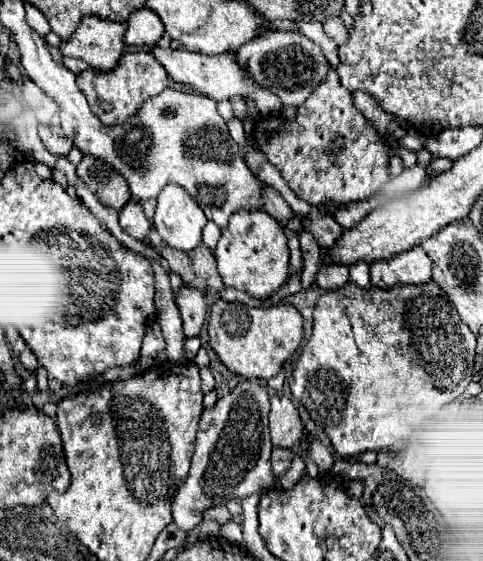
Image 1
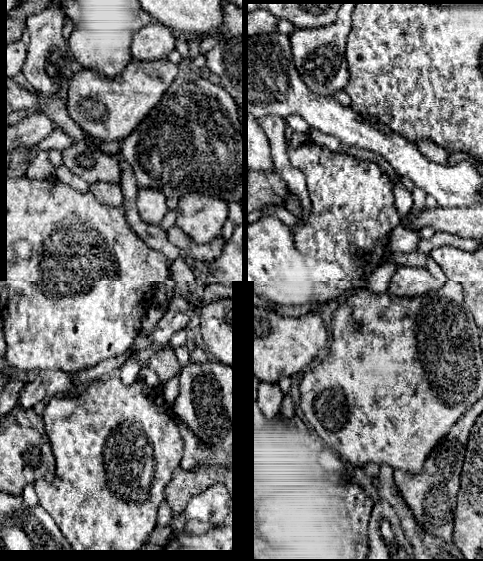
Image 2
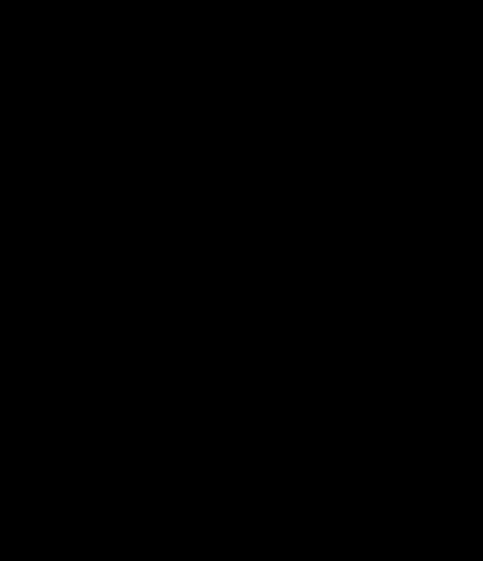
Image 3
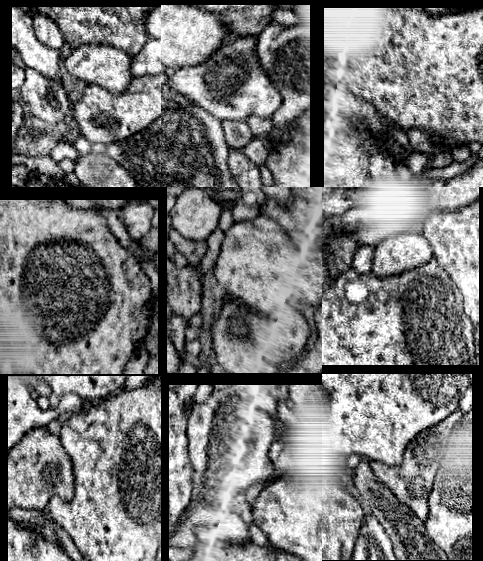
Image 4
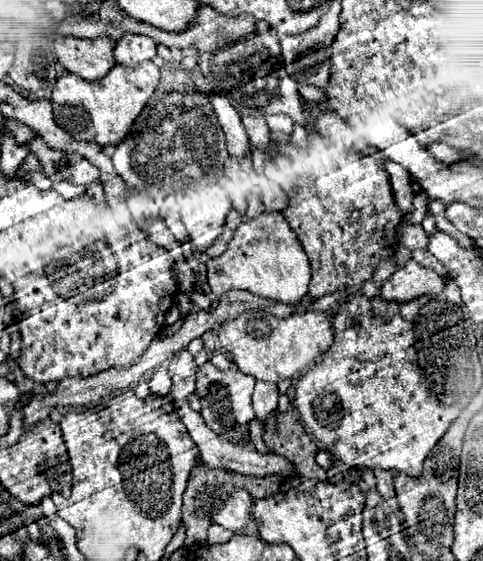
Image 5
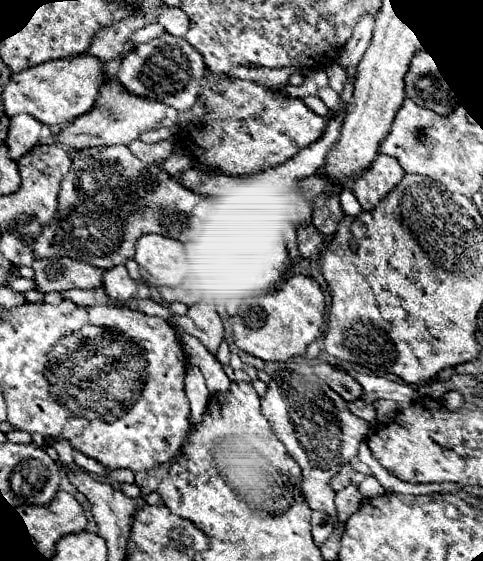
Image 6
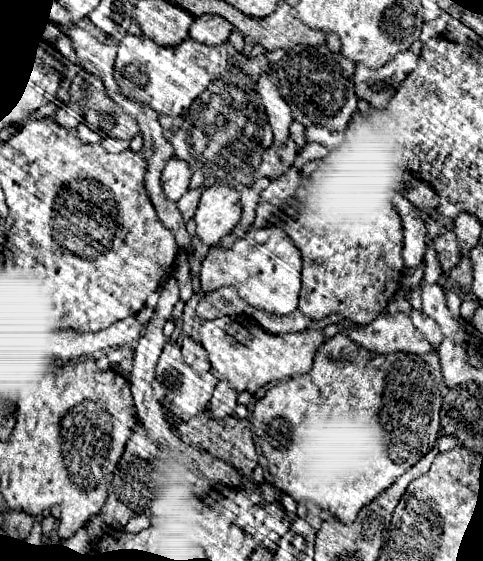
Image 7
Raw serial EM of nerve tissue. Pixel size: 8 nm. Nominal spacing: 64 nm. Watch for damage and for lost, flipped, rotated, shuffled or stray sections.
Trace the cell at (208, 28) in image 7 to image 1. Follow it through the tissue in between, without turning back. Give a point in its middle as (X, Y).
(144, 29)

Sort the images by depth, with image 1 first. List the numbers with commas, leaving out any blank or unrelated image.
1, 6, 4, 2, 5, 7

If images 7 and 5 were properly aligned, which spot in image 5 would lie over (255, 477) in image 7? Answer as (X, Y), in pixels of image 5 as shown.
(319, 462)

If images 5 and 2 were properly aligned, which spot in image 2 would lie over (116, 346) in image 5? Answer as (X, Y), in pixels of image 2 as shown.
(98, 338)

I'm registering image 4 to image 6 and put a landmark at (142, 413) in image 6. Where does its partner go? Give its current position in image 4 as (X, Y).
(78, 356)

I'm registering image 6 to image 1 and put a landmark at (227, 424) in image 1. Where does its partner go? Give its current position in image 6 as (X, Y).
(292, 408)

